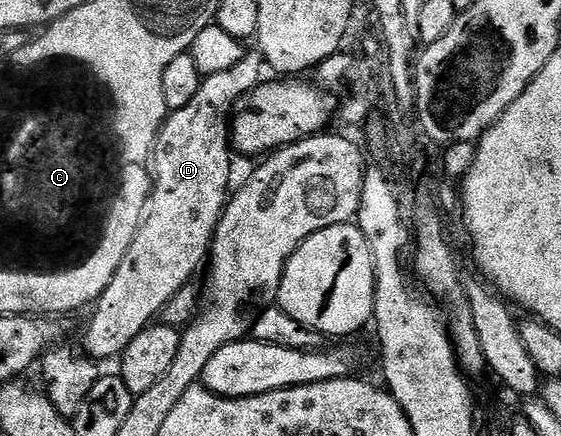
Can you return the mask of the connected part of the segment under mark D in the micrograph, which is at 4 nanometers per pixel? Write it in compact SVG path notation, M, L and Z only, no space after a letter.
M250 52L243 53L242 59L236 64L232 64L232 68L228 68L226 72L216 72L215 74L207 74L203 77L200 92L196 92L196 96L192 96L192 100L188 100L188 104L184 104L184 108L173 111L167 117L158 136L157 145L159 147L166 146L166 151L158 158L158 174L152 178L152 193L149 200L149 206L146 217L142 219L142 224L138 228L138 234L132 240L132 244L128 248L128 252L124 252L124 260L120 260L120 268L116 268L116 272L112 276L112 280L108 284L108 288L104 288L104 292L98 298L96 305L93 307L94 315L90 318L90 327L86 330L86 346L89 357L95 360L103 360L102 358L117 359L122 351L128 348L128 344L132 344L132 340L136 340L136 336L140 336L140 332L144 332L146 326L151 325L165 310L166 306L176 296L176 292L180 292L184 287L191 285L194 273L198 270L198 265L207 261L210 253L210 244L214 240L214 233L218 227L218 221L222 219L222 211L226 209L228 195L231 193L230 186L230 154L232 155L232 119L236 113L236 107L245 99L252 91L261 86L268 78L268 65L266 59L261 53Z

